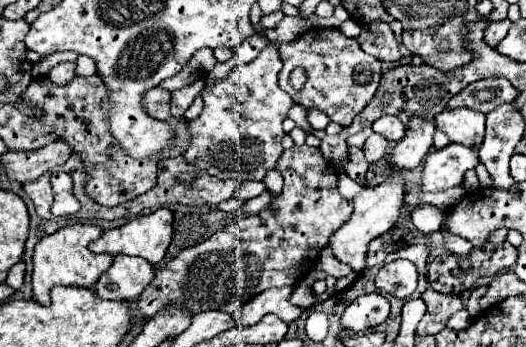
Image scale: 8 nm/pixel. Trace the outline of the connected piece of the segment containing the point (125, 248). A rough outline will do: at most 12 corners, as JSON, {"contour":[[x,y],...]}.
{"contour":[[172,211],[104,231],[94,253],[160,263],[172,241]]}

